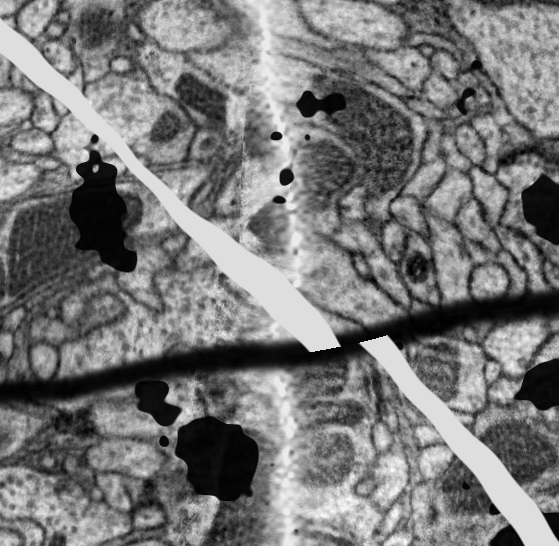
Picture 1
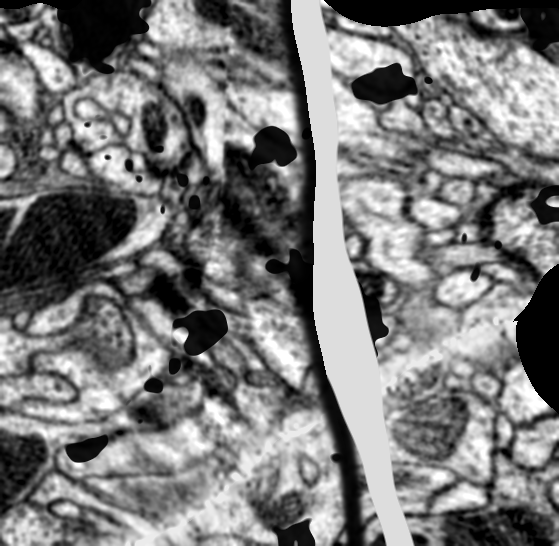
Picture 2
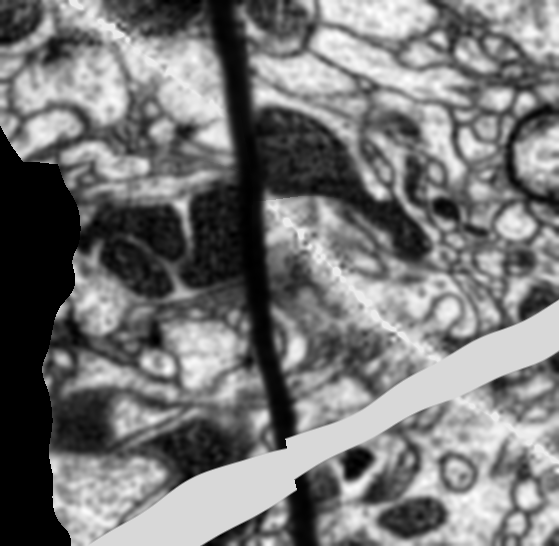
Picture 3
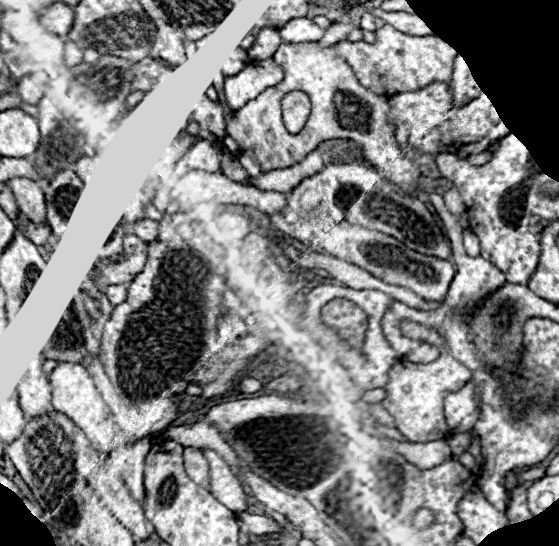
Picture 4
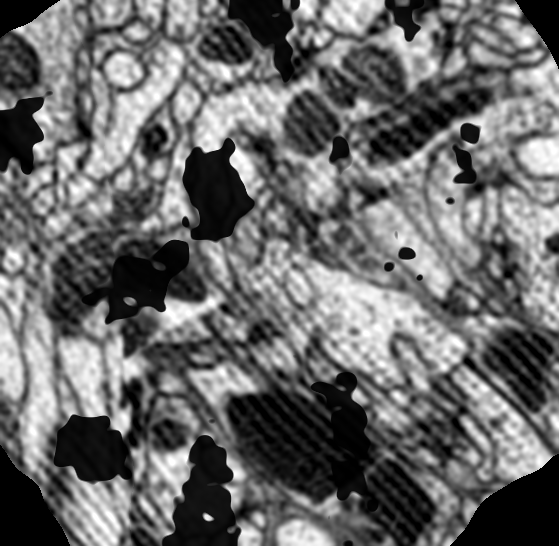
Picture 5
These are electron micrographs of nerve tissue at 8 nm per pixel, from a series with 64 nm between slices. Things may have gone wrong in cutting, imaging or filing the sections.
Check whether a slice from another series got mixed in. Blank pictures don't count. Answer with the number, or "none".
none

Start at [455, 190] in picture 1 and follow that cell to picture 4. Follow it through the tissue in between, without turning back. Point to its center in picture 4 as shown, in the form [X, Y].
[0, 237]

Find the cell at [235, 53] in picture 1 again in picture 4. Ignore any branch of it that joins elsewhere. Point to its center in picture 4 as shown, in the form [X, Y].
[74, 391]

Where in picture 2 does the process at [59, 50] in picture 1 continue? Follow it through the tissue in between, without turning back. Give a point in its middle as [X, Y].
[56, 75]

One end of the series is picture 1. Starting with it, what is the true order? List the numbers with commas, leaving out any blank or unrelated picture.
1, 5, 2, 3, 4

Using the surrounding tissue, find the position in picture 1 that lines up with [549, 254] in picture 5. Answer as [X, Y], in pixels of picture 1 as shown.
[52, 527]

